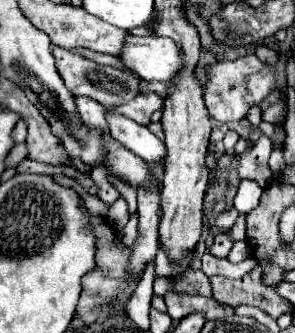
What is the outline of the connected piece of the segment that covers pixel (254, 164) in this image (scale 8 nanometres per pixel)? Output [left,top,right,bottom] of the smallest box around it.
[235,134,279,188]

